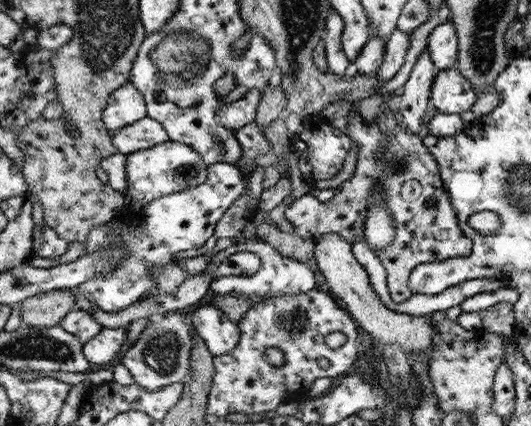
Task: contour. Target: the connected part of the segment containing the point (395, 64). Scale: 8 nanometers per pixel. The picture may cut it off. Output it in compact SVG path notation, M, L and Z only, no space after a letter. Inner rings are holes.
M396 30L386 42L384 64L373 75L377 75L383 82L393 78L405 63L405 56L407 56L412 42L411 39L412 33Z

